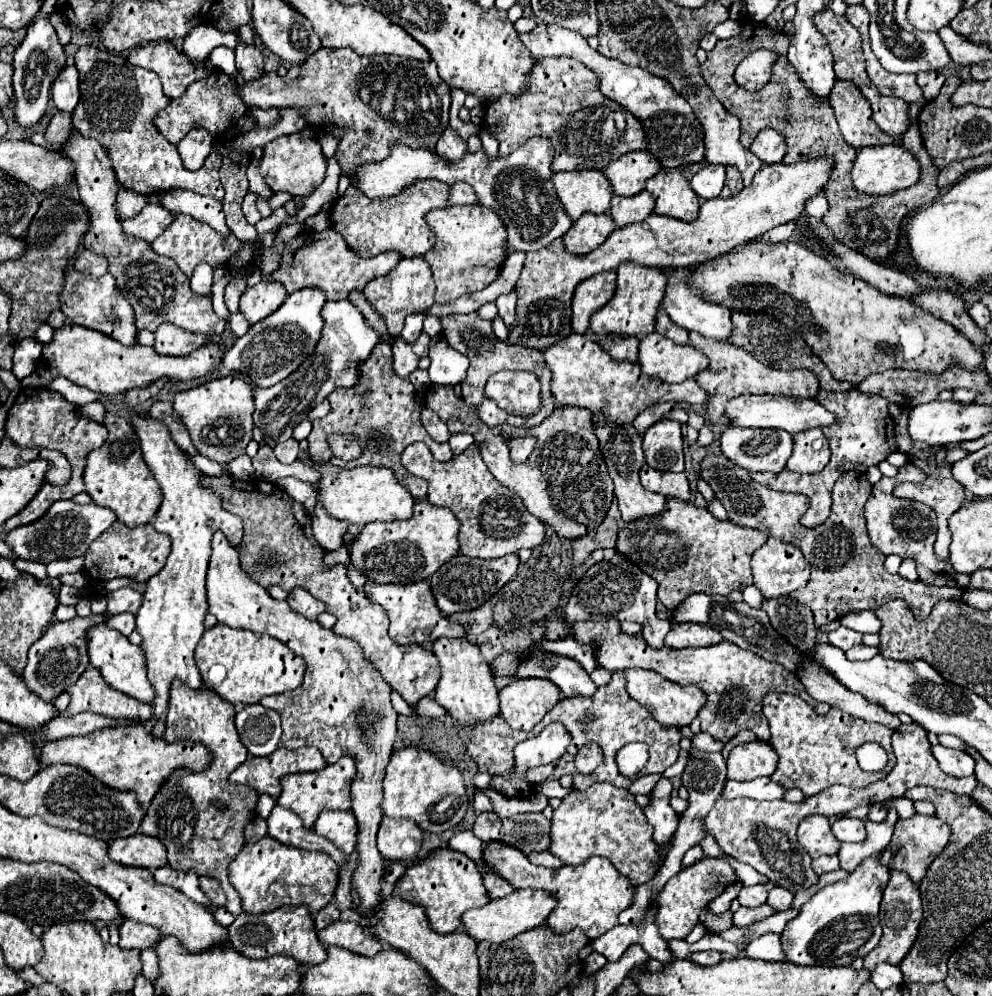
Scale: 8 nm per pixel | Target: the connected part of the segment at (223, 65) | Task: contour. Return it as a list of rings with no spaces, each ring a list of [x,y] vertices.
[[[219,46],[209,54],[209,62],[213,62],[213,66],[217,66],[221,72],[231,74],[237,81],[238,86],[243,86],[245,80],[237,70],[235,70],[235,54],[231,48],[227,46]]]

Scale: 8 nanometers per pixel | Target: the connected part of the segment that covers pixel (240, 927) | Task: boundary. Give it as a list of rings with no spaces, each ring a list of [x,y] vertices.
[[[283,906],[273,912],[257,914],[257,916],[243,912],[229,926],[229,940],[235,950],[243,952],[249,958],[269,958],[275,954],[289,954],[299,964],[305,966],[321,964],[327,958],[327,950],[317,938],[315,920],[309,914],[307,906]]]

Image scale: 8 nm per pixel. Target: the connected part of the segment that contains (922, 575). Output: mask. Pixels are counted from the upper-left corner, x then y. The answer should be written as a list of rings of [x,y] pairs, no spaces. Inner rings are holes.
[[[907,464],[899,470],[895,478],[881,478],[877,484],[873,484],[873,492],[865,504],[865,518],[867,518],[867,530],[873,546],[881,550],[883,554],[899,554],[901,558],[913,558],[917,562],[919,580],[931,586],[955,586],[955,588],[967,588],[969,576],[953,572],[949,560],[939,560],[933,552],[933,544],[937,540],[937,514],[933,508],[913,502],[913,500],[899,500],[893,496],[893,488],[901,482],[923,482],[925,472],[917,468],[915,464]]]

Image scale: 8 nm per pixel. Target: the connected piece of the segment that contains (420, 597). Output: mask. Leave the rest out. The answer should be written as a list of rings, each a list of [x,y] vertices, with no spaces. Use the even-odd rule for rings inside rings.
[[[421,580],[415,584],[375,584],[375,582],[367,582],[365,584],[365,596],[383,606],[389,614],[391,626],[389,626],[389,636],[397,642],[397,644],[427,644],[431,646],[437,638],[445,636],[445,638],[463,638],[465,636],[465,628],[457,622],[451,622],[447,616],[443,616],[435,604],[433,592],[429,588],[429,580]]]

